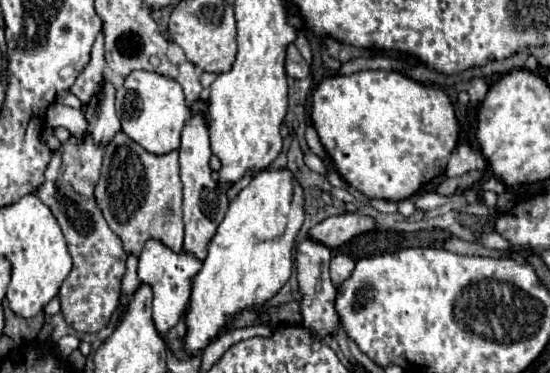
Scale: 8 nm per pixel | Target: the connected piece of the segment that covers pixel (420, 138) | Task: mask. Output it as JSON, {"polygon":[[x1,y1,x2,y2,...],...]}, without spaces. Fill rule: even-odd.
{"polygon":[[368,70,350,76,326,78,312,96,312,122,322,146,332,158,340,178,368,198,406,200,432,178,444,174,448,158,458,144,458,126,452,126,450,98,434,86,420,84,394,70]]}

